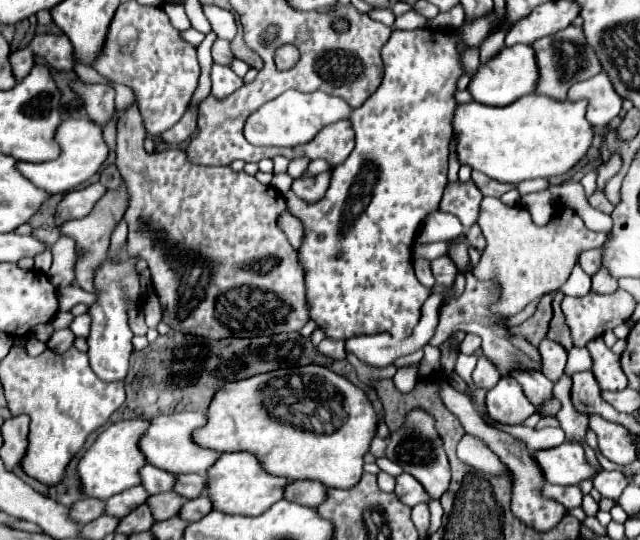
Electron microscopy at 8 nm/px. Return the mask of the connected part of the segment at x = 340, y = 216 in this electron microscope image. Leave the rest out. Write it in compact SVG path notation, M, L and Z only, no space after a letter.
M419 28L419 30L393 30L391 38L387 40L387 44L381 48L381 60L383 60L383 66L385 66L385 74L383 74L383 82L381 86L363 102L361 108L357 110L351 110L343 99L336 96L329 96L325 92L311 92L311 94L303 94L303 92L297 92L297 90L287 90L283 92L281 96L269 100L267 104L263 104L259 110L255 110L247 122L245 122L245 138L251 142L251 144L257 144L257 146L277 146L277 147L293 147L299 144L304 144L311 141L315 135L324 126L338 121L342 118L351 118L353 122L353 128L355 128L355 136L357 136L357 144L355 144L355 150L351 152L351 156L335 166L331 170L331 184L325 192L325 196L315 202L315 204L309 204L309 202L303 202L299 200L291 190L285 192L285 200L287 200L287 208L289 212L299 218L303 222L303 242L301 242L301 248L297 250L299 254L299 264L305 272L305 292L307 292L307 310L309 310L309 318L317 324L317 328L321 328L325 332L327 338L331 340L347 340L351 336L359 336L359 334L381 334L381 332L387 332L391 334L393 338L407 338L411 336L413 328L417 326L419 318L421 318L421 306L423 302L429 298L431 290L421 286L419 280L415 278L415 272L413 272L413 262L411 262L411 244L415 240L415 234L419 230L419 226L423 224L423 220L429 216L429 212L437 210L439 208L439 202L441 202L441 196L443 196L443 190L447 186L447 158L449 158L449 142L451 142L451 112L455 108L455 100L453 100L453 92L455 92L455 84L457 84L457 78L463 74L461 70L461 62L459 62L459 54L455 50L455 44L457 44L457 36L449 30L431 30L431 28Z

